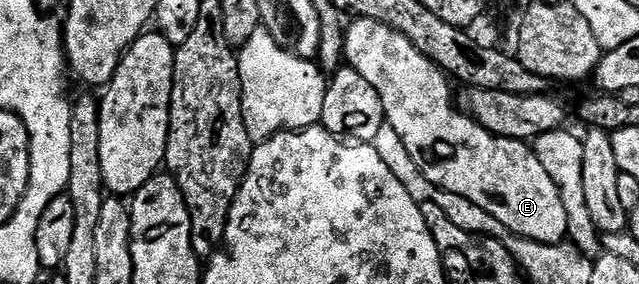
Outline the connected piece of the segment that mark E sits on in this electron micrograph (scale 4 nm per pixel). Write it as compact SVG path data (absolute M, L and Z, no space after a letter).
M358 17L351 24L344 34L343 60L351 69L358 71L358 75L362 75L362 79L366 79L366 83L370 83L374 91L378 91L385 122L394 127L394 131L398 131L398 139L402 139L406 151L410 151L410 159L414 159L422 175L426 175L426 179L430 179L430 183L438 188L454 195L462 195L462 199L470 199L474 207L482 207L482 211L486 211L517 237L542 244L557 245L563 242L568 236L568 229L562 195L546 167L539 162L535 148L522 141L494 135L478 124L463 108L455 109L452 106L453 82L449 75L422 51L418 51L418 47L414 47L414 43L406 39L406 35L374 19Z

